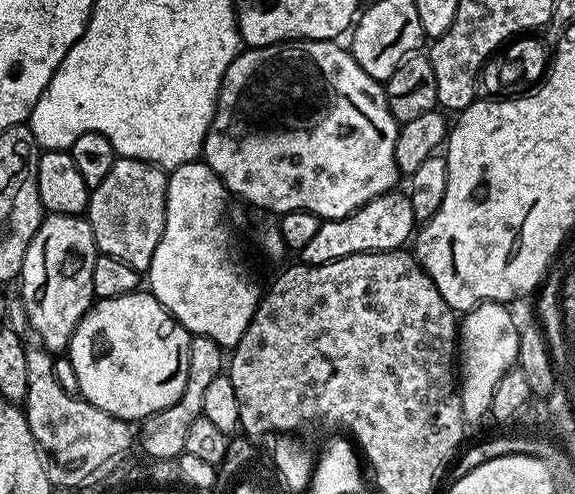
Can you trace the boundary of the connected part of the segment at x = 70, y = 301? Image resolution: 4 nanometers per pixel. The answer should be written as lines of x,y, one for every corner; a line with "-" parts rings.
53,213
40,222
30,247
26,247
26,259
22,259
22,271
18,278
19,296
28,316
29,330
40,336
39,344
53,355
67,350
78,323
94,303
94,259
98,256
94,231
87,216

